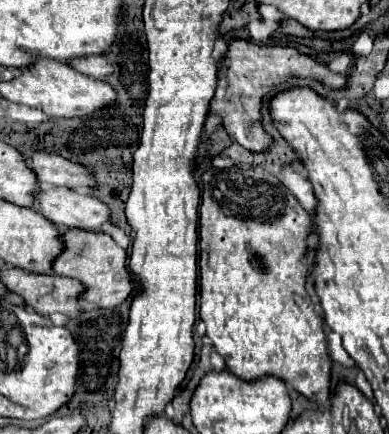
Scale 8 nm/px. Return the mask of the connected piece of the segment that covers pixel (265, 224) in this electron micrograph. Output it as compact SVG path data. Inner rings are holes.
M231 167L231 169L207 169L201 175L201 183L203 183L203 205L199 205L199 265L203 267L203 277L199 279L199 317L203 319L203 323L207 325L207 337L211 339L213 347L217 349L217 353L225 359L227 369L245 379L245 381L253 381L257 377L263 375L275 375L283 381L289 381L297 393L317 401L319 405L323 405L325 409L329 407L329 371L331 371L331 357L327 353L327 339L323 333L323 319L317 315L317 311L313 309L313 303L305 291L305 277L307 277L307 267L301 263L301 257L307 249L307 233L309 233L309 225L311 225L311 215L299 205L299 201L291 195L291 191L277 181L275 175L263 171L263 169L239 169L239 167Z

